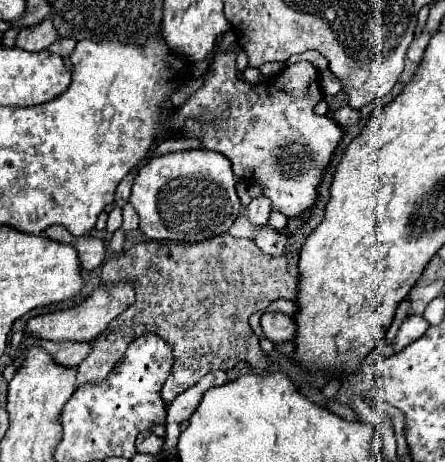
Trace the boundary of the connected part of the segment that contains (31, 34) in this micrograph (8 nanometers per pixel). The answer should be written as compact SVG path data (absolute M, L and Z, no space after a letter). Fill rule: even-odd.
M47 20L37 26L21 28L17 34L17 40L15 40L15 48L27 50L27 52L41 52L41 50L47 50L57 38L59 36L57 36L51 20Z

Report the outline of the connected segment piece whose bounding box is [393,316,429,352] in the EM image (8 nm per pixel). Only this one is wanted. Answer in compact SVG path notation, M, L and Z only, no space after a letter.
M407 316L393 340L393 350L401 352L403 348L407 348L415 340L419 340L427 332L427 328L429 328L429 324L425 322L423 316Z

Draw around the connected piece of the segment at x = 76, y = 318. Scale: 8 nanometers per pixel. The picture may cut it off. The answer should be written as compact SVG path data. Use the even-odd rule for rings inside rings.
M117 284L109 292L99 286L85 302L81 302L69 310L61 310L61 312L53 312L53 314L41 314L41 316L31 318L27 322L25 332L29 332L35 338L43 338L43 340L51 340L51 342L71 342L71 340L73 342L91 342L101 332L105 332L109 322L115 316L119 316L121 312L125 312L125 308L129 308L133 302L135 302L135 292L133 292L131 284Z

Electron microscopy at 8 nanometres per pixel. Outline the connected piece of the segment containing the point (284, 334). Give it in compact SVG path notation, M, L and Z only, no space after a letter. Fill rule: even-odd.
M265 312L261 316L261 330L271 342L287 342L295 336L295 320L281 312Z

